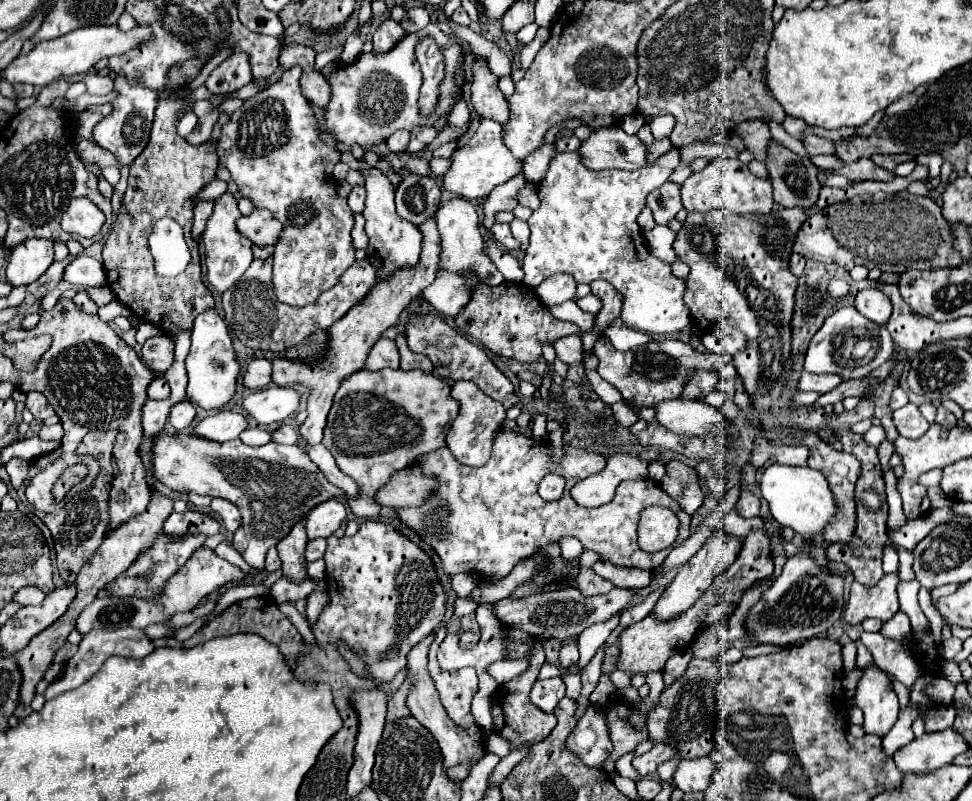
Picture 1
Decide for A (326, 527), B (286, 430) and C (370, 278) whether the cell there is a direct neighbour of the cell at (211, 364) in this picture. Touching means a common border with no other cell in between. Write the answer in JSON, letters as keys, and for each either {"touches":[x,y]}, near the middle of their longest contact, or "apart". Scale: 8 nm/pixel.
{"A":"apart","B":"apart","C":{"touches":[227,327]}}

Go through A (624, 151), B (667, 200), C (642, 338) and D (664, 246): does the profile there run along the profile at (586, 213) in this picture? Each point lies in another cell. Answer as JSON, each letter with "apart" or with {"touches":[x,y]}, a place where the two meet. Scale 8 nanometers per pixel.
{"A":{"touches":[607,168]},"B":{"touches":[652,191]},"C":{"touches":[637,329]},"D":{"touches":[651,252]}}

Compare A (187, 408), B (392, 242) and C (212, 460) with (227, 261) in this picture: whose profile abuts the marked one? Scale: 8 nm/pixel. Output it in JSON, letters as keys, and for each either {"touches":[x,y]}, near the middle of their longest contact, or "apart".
{"A":"apart","B":"apart","C":"apart"}

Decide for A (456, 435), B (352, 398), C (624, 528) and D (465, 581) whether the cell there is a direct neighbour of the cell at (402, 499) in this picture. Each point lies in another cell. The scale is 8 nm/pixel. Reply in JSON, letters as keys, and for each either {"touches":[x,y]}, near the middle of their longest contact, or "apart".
{"A":"apart","B":{"touches":[386,483]},"C":{"touches":[429,496]},"D":"apart"}

